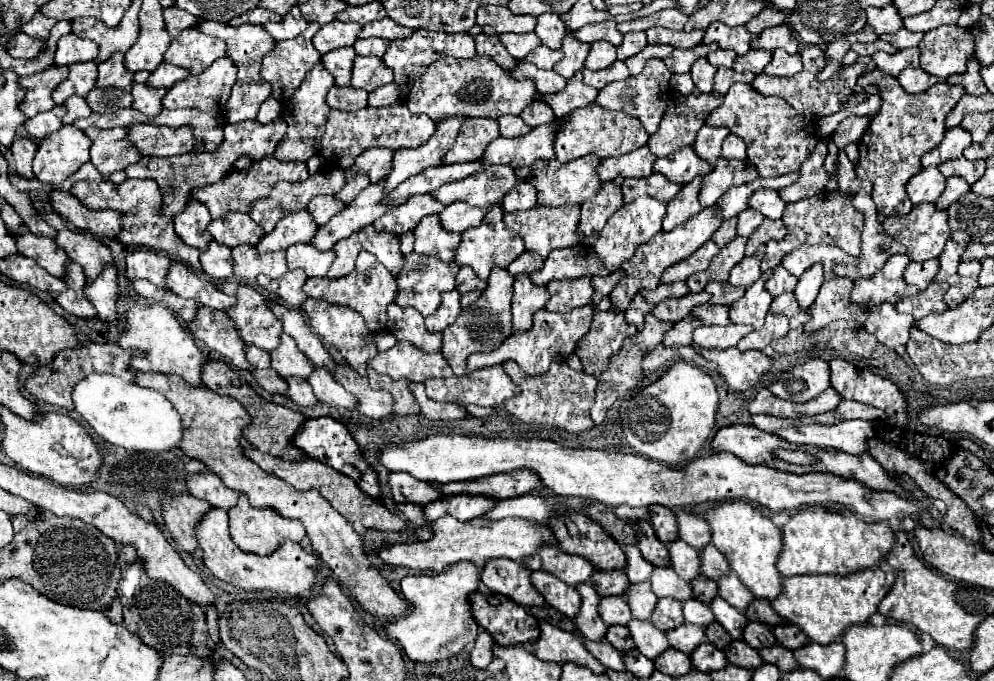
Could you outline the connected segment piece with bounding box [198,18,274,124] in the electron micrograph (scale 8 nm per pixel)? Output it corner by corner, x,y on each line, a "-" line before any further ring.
200,20
198,28
208,34
208,36
216,36
222,38
226,42
226,56
230,56
234,60
234,64
238,66
238,80
232,88
230,100
226,102
226,110
224,116
230,124
236,122
244,122
244,120
254,120
258,116
258,108
260,104
270,96
270,86
268,82
264,82
260,78
260,68
262,68
262,56
272,50
274,40
262,30
262,26
254,26
254,24
242,24
242,26
228,26
228,24
220,24
220,22
212,22
212,20

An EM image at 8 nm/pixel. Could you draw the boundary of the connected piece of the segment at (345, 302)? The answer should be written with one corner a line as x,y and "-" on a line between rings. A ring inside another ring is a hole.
376,264
369,272
369,279
366,276
352,272
344,278
338,280
330,280
330,278
308,278
304,284
304,292
316,300
324,300
328,304
338,304
338,306
348,306
350,310
358,312
366,326
372,332
382,332
386,328
386,308
388,304
394,300
394,292
396,292
396,279
392,274
388,274
388,270
380,264

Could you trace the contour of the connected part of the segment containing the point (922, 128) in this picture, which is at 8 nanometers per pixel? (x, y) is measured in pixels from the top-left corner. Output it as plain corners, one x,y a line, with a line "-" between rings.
876,68
872,72
862,74
858,78
858,84
878,84
884,104
876,114
876,118
870,120
868,130
858,142
860,160
856,164
856,176
872,182
872,200
880,214
884,216
908,214
912,202
908,202
906,182
922,170
920,164
922,154
926,154
936,144
940,144
940,138
944,136
946,130
944,116
962,98
964,88
938,82
936,86
920,94
908,94
896,82
894,76
888,76

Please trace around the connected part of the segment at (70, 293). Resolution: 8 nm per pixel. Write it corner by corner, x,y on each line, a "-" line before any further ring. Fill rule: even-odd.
68,262
68,278
66,278
66,284
68,284
68,290
64,294
56,294
54,300
70,314
74,316
80,316
80,318
86,318
86,320
94,320
98,318
96,316
96,308
92,308
92,304
88,302
88,296
84,294
84,282
86,282
86,276
84,276
84,270
80,264
76,262

